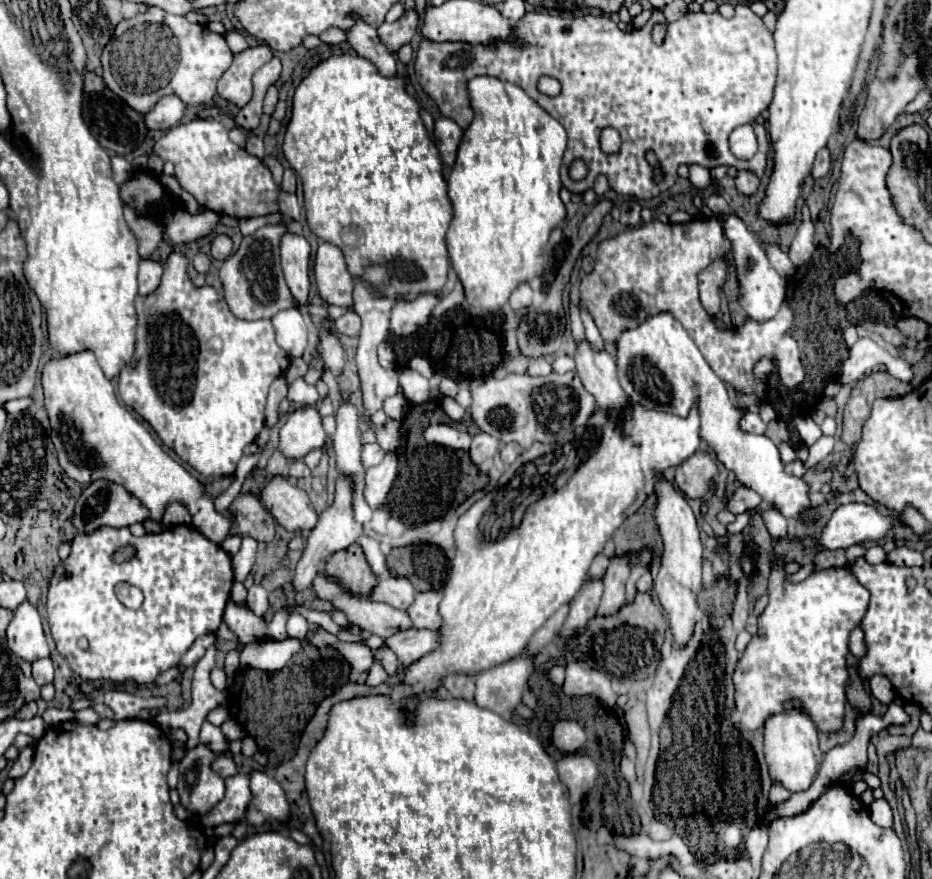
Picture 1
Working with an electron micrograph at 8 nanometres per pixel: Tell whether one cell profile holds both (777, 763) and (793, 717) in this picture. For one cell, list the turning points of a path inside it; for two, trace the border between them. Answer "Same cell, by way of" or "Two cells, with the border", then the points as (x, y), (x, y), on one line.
Same cell, by way of (783, 755)

